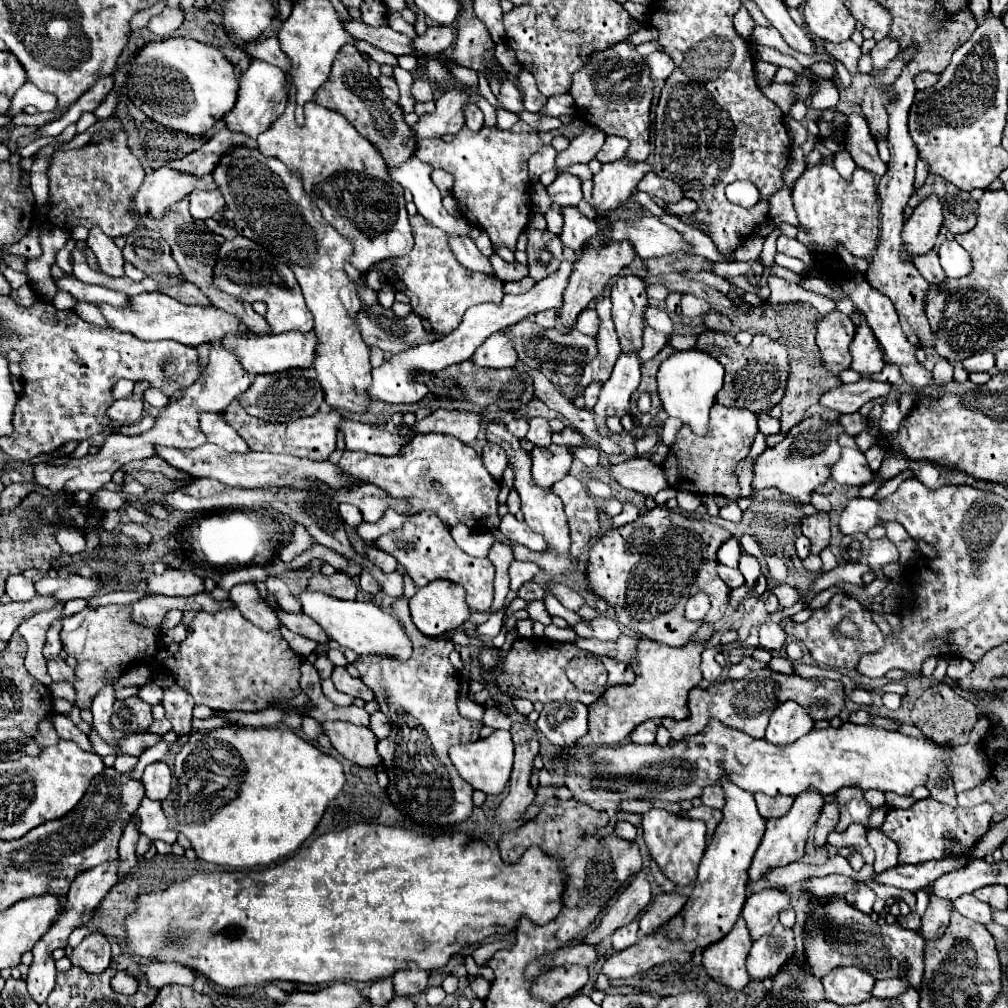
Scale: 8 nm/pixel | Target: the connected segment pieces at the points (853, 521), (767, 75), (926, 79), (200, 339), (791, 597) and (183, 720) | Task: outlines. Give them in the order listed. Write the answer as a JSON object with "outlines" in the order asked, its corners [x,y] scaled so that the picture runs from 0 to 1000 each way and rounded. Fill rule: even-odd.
{"outlines":[[[[843,495],[833,509],[831,525],[835,531],[859,529],[867,521],[871,521],[871,497],[869,495]]],[[[750,61],[750,66],[748,66],[750,82],[752,82],[754,86],[764,84],[766,76],[770,74],[770,70],[772,70],[772,64],[768,64],[768,63],[760,63],[760,61]]],[[[915,70],[907,76],[907,82],[909,82],[909,88],[917,88],[917,86],[925,86],[931,78],[933,78],[933,74],[923,72],[923,70]]],[[[151,289],[151,291],[139,291],[131,295],[131,303],[127,307],[115,307],[111,303],[97,303],[99,309],[103,309],[105,318],[109,324],[117,328],[131,330],[139,334],[141,338],[161,338],[161,336],[173,336],[181,342],[196,344],[200,340],[216,340],[224,330],[238,326],[238,316],[234,313],[224,311],[222,307],[216,307],[212,303],[183,303],[175,297],[169,297],[163,291]]],[[[778,578],[778,580],[770,580],[768,584],[766,584],[766,588],[772,592],[772,596],[774,596],[774,602],[786,602],[790,596],[794,596],[794,588],[792,588],[792,584],[790,582],[786,582],[786,580],[782,580],[782,578]]],[[[173,678],[169,682],[163,682],[161,699],[165,703],[165,713],[169,713],[169,717],[173,719],[173,727],[175,729],[188,727],[190,703],[192,703],[190,689]]]]}

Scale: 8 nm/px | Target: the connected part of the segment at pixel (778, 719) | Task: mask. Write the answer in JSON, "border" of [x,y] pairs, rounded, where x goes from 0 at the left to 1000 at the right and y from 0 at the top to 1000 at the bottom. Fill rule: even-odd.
{"border":[[[778,695],[764,709],[760,733],[768,739],[784,739],[792,731],[804,727],[806,721],[808,713],[798,701],[794,701],[790,695]]]}

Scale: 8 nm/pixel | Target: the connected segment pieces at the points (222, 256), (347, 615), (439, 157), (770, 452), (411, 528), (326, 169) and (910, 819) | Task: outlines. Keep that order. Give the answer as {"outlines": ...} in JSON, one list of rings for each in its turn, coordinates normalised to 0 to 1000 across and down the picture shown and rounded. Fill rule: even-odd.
{"outlines":[[[[234,235],[230,239],[222,239],[216,251],[216,261],[214,261],[214,271],[212,271],[212,283],[230,293],[238,295],[246,301],[252,299],[262,299],[266,303],[264,309],[264,318],[270,326],[270,330],[282,330],[282,328],[310,328],[312,318],[310,311],[302,301],[302,295],[298,291],[298,283],[292,279],[290,267],[284,263],[276,261],[262,245],[254,243],[248,237]]],[[[302,584],[298,598],[300,606],[310,612],[329,636],[343,644],[349,644],[353,650],[383,650],[395,656],[405,656],[409,650],[409,636],[401,628],[397,616],[391,610],[379,606],[369,596],[337,596],[323,592],[321,588],[310,588]]],[[[520,120],[500,130],[494,126],[480,126],[470,132],[464,126],[456,128],[448,140],[419,138],[413,148],[413,156],[429,166],[437,166],[450,174],[448,193],[456,203],[456,211],[466,217],[468,223],[480,227],[488,237],[488,243],[500,243],[506,249],[512,247],[514,233],[522,227],[528,211],[524,158],[538,146],[538,138]]],[[[813,412],[794,418],[794,422],[786,424],[782,432],[772,441],[768,441],[768,445],[760,445],[754,451],[754,455],[750,457],[750,473],[746,477],[746,485],[754,487],[760,483],[770,483],[776,489],[782,489],[802,499],[804,489],[821,477],[823,463],[833,455],[835,443],[831,441],[831,432],[835,430],[837,430],[837,424],[833,422],[831,416],[823,418],[823,426],[821,426],[821,418],[815,416]]],[[[419,507],[401,517],[401,521],[393,527],[377,531],[369,537],[377,547],[389,551],[409,572],[413,582],[421,582],[431,574],[444,574],[460,580],[464,602],[470,606],[484,606],[488,600],[490,588],[490,561],[486,555],[472,555],[462,551],[456,543],[452,543],[444,521],[440,521],[429,507]]],[[[288,100],[284,106],[284,112],[274,122],[270,122],[270,126],[266,130],[262,130],[256,136],[258,152],[262,156],[278,158],[286,166],[286,170],[298,174],[302,189],[312,197],[312,201],[319,209],[321,217],[339,235],[343,235],[349,241],[351,249],[349,249],[347,261],[355,269],[363,269],[383,255],[407,251],[407,245],[409,245],[407,241],[411,241],[411,237],[409,237],[405,211],[403,211],[403,203],[401,203],[401,188],[397,182],[393,182],[385,176],[383,162],[377,156],[377,152],[373,150],[373,146],[363,136],[359,136],[345,122],[343,116],[329,112],[327,108],[319,108],[312,100],[302,104],[302,112],[304,112],[304,124],[296,126],[292,120],[292,100]]],[[[913,793],[901,803],[883,803],[877,816],[875,824],[879,830],[887,832],[889,838],[893,840],[891,856],[917,856],[925,852],[933,852],[940,846],[940,832],[950,836],[950,846],[956,846],[958,842],[964,842],[966,836],[980,824],[982,813],[984,813],[984,799],[976,797],[964,803],[956,801],[944,801],[927,793]]]]}

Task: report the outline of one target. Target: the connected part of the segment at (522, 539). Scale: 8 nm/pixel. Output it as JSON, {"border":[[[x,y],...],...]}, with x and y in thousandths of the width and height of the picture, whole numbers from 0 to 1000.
{"border":[[[502,511],[502,513],[498,513],[498,517],[496,517],[496,529],[504,535],[504,537],[508,537],[508,539],[512,539],[512,541],[520,541],[520,543],[524,543],[526,547],[530,547],[530,549],[538,549],[538,547],[542,547],[544,545],[544,539],[542,539],[542,535],[538,533],[538,531],[534,531],[534,529],[530,529],[520,517],[514,517],[510,511]]]}

